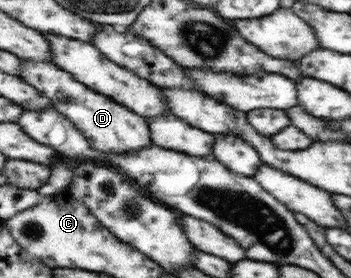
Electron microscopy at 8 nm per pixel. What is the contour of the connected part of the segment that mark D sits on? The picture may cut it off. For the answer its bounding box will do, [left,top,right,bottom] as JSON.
[24,61,153,155]

